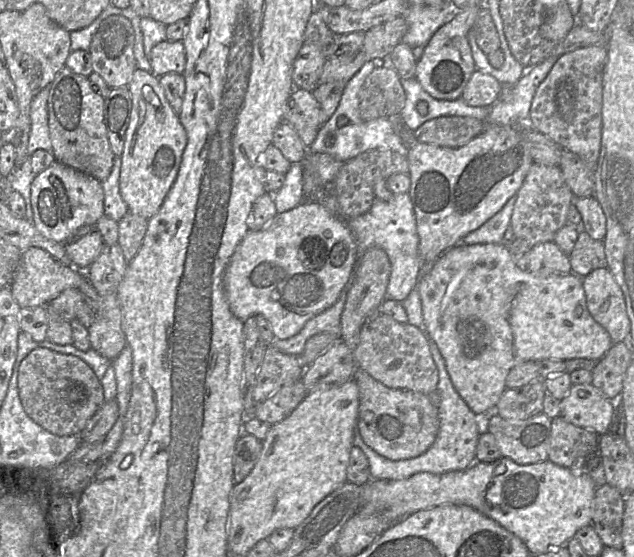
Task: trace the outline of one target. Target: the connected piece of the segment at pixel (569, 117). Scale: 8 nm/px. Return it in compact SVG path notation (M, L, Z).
M606 45L582 47L561 55L534 95L529 126L551 138L562 149L578 154L595 167L602 137L603 70Z

